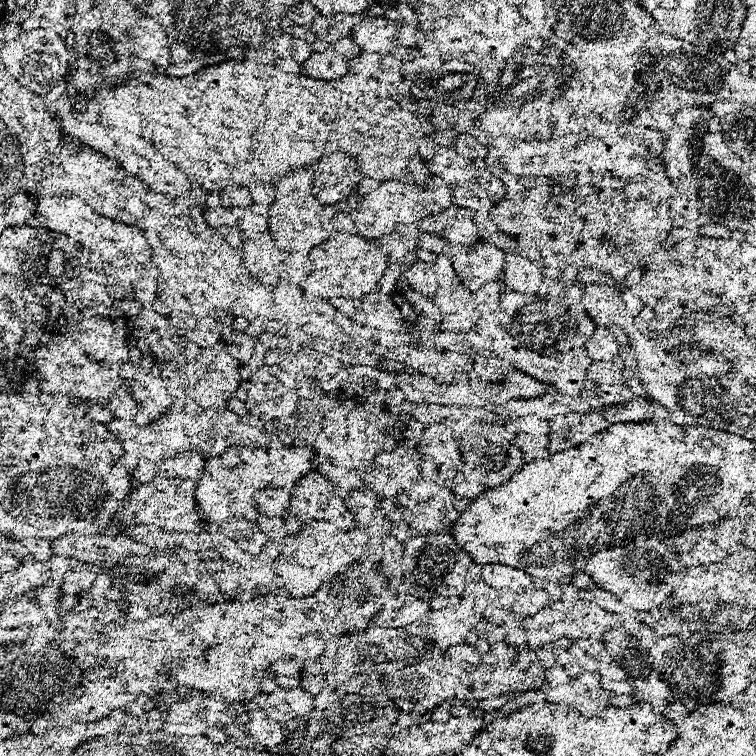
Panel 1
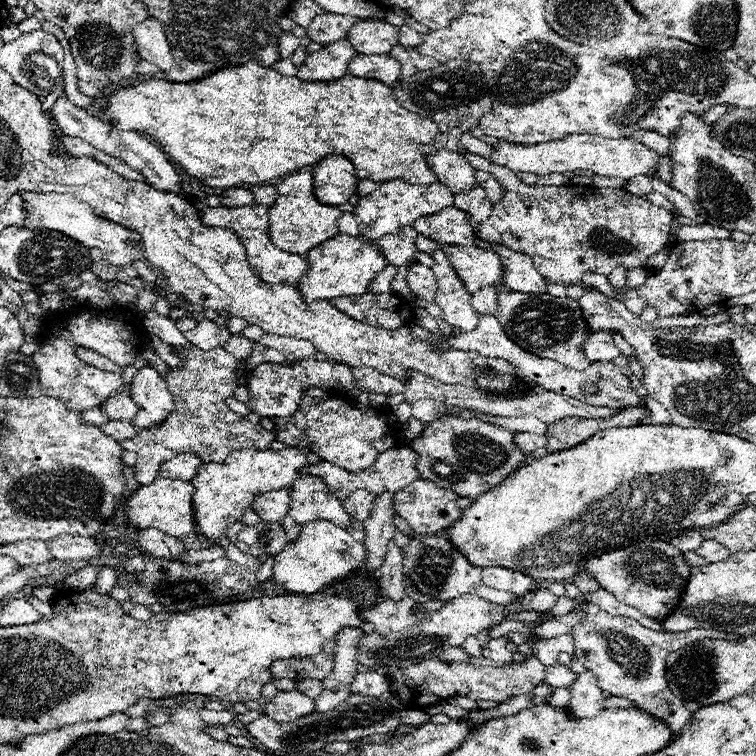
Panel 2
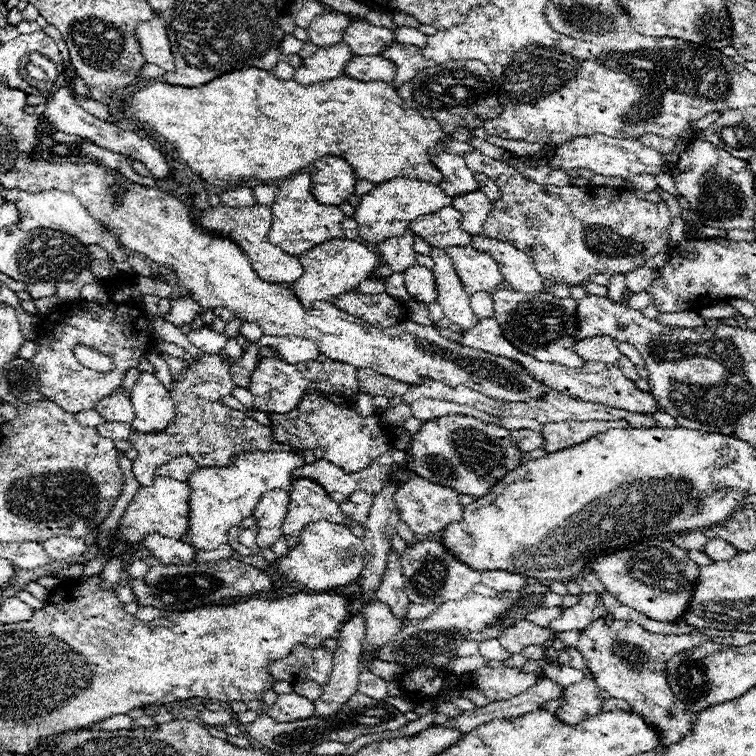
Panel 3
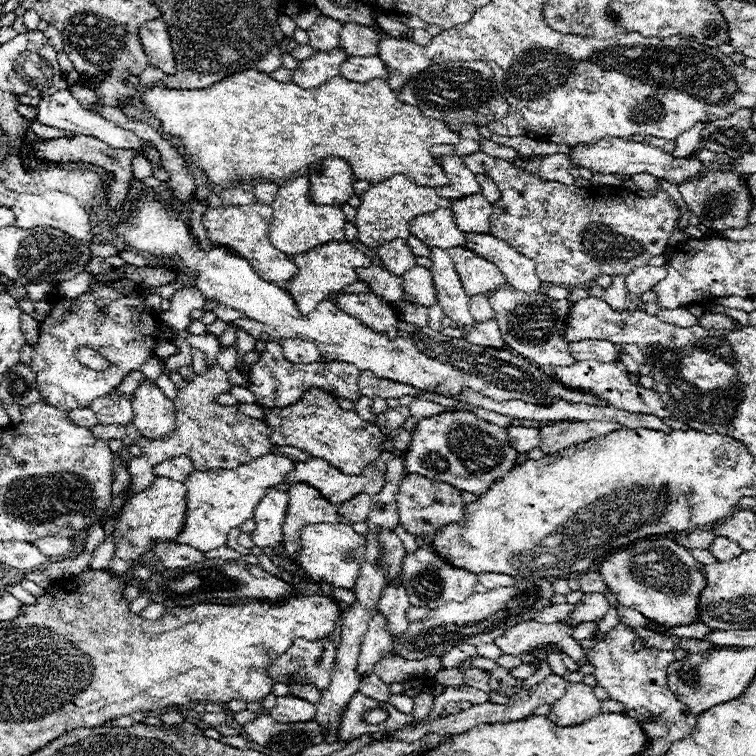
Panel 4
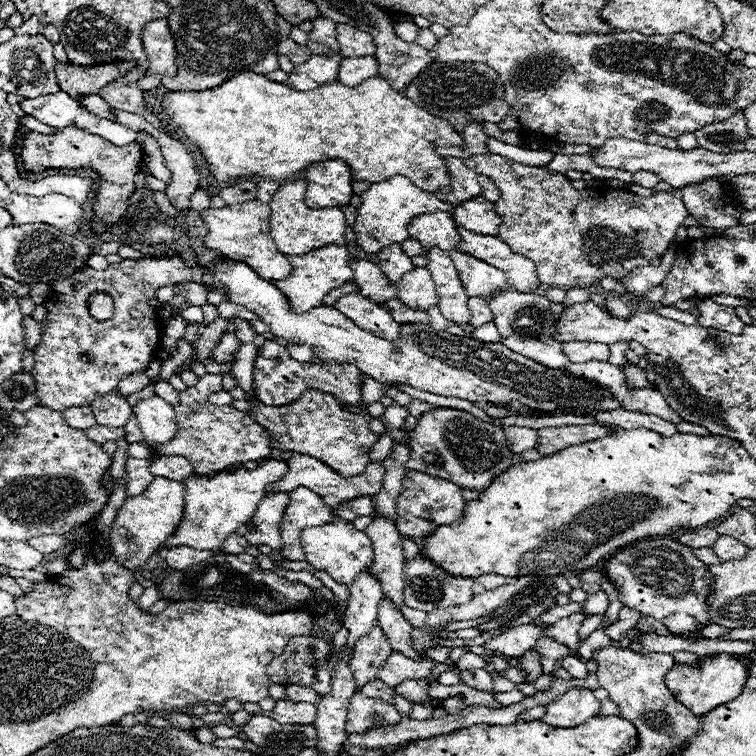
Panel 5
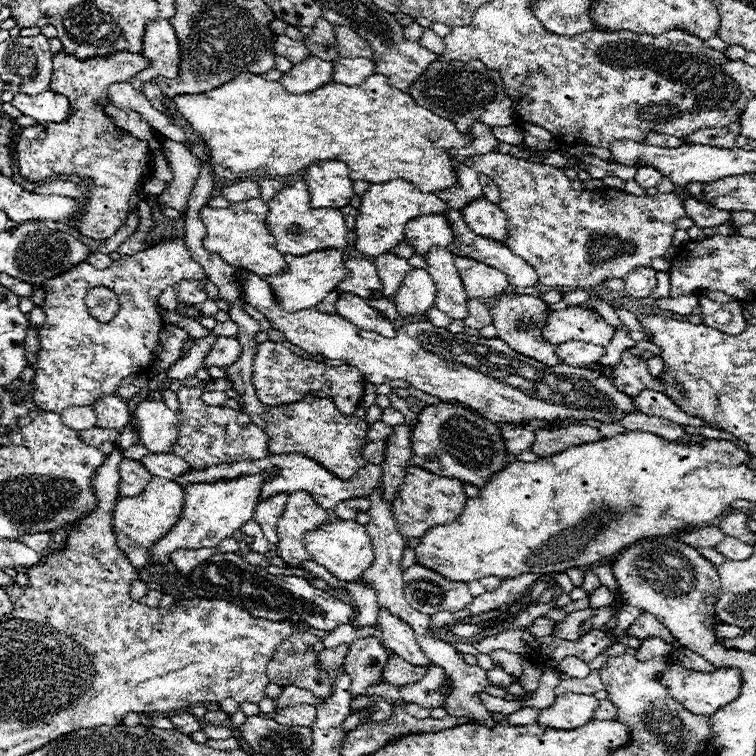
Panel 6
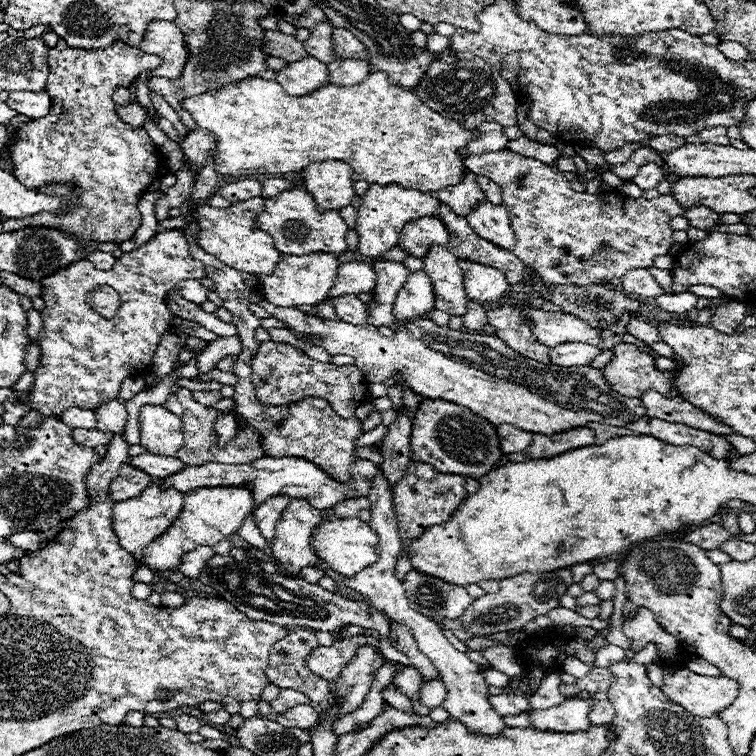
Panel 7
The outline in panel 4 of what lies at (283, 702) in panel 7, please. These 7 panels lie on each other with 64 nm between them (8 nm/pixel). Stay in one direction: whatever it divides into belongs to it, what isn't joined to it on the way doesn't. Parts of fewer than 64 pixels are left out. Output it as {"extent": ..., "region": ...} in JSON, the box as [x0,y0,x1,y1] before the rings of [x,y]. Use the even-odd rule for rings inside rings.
{"extent":[290,684,320,704],"region":[[[292,684],[290,694],[296,694],[296,698],[308,698],[308,702],[312,704],[320,700],[320,690],[312,684]]]}

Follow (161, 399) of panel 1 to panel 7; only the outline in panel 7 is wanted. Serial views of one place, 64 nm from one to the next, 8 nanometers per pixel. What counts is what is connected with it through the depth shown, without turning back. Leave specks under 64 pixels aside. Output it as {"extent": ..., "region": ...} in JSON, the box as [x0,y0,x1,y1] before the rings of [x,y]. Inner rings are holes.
{"extent":[140,406,184,456],"region":[[[142,406],[142,410],[140,410],[140,444],[150,454],[176,456],[182,442],[184,442],[184,436],[182,436],[182,420],[180,420],[180,416],[168,412],[164,406]]]}

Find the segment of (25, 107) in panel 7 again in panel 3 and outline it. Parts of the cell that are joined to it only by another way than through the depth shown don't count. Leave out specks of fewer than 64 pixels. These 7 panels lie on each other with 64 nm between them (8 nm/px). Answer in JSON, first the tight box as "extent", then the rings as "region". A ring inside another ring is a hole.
{"extent":[42,88,170,182],"region":[[[60,88],[60,90],[54,94],[54,98],[46,104],[42,116],[44,116],[44,122],[48,122],[48,124],[50,124],[52,128],[56,128],[56,130],[62,130],[62,132],[66,132],[66,134],[76,134],[76,136],[80,136],[80,138],[86,138],[86,140],[90,140],[90,142],[94,142],[94,144],[98,144],[98,146],[102,146],[102,148],[106,148],[106,150],[110,150],[110,152],[116,152],[116,154],[122,154],[122,156],[126,156],[126,158],[136,158],[136,160],[144,162],[144,164],[150,168],[152,178],[156,178],[158,182],[168,178],[168,170],[170,170],[170,168],[168,168],[164,156],[162,156],[148,140],[142,140],[136,132],[122,130],[120,126],[116,126],[116,124],[112,124],[112,122],[104,122],[104,120],[92,116],[90,112],[86,112],[84,108],[80,108],[80,106],[76,104],[76,100],[70,96],[68,88]]]}

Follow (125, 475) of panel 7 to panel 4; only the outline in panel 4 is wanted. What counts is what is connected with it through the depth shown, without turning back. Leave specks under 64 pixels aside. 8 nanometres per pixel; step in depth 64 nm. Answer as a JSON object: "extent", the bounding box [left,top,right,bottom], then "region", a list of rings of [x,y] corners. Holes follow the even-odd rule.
{"extent":[128,366,272,494],"region":[[[208,366],[202,376],[194,374],[192,380],[186,380],[186,386],[178,390],[178,398],[174,402],[176,406],[176,430],[168,434],[164,440],[148,440],[140,438],[136,446],[142,448],[140,458],[132,458],[128,462],[128,472],[132,476],[132,486],[130,492],[138,494],[152,486],[154,482],[154,472],[152,468],[168,458],[174,456],[188,456],[194,462],[194,468],[198,472],[208,472],[208,470],[224,470],[224,468],[236,468],[244,462],[252,462],[254,458],[260,458],[264,454],[272,452],[272,442],[270,442],[270,430],[264,422],[254,420],[246,414],[242,414],[238,408],[230,406],[220,406],[214,402],[216,394],[230,392],[232,384],[228,382],[228,374],[220,366]]]}

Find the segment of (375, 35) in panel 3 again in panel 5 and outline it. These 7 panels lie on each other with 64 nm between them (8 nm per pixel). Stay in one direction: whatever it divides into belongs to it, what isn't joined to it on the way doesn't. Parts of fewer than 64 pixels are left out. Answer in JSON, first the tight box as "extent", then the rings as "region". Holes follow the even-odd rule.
{"extent":[336,24,376,58],"region":[[[338,24],[336,26],[336,38],[338,38],[338,44],[340,44],[340,54],[344,58],[374,56],[374,52],[376,52],[372,36],[368,32],[360,32],[354,26]]]}

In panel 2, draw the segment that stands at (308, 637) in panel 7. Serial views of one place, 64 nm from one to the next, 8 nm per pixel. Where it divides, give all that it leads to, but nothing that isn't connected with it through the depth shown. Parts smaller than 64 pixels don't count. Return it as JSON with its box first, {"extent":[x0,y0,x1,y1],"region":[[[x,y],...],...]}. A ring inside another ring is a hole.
{"extent":[270,638,336,682],"region":[[[330,638],[324,642],[320,654],[314,654],[312,658],[288,658],[288,660],[276,660],[270,664],[270,672],[276,680],[290,680],[300,682],[304,678],[316,678],[324,682],[332,672],[332,660],[334,660],[336,640]]]}

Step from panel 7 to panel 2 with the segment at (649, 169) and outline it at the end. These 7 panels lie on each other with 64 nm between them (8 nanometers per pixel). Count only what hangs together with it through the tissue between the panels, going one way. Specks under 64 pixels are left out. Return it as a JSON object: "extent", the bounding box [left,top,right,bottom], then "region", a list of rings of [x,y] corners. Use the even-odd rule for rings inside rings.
{"extent":[628,176,652,196],"region":[[[636,176],[628,180],[628,190],[638,196],[646,196],[652,192],[652,176]]]}

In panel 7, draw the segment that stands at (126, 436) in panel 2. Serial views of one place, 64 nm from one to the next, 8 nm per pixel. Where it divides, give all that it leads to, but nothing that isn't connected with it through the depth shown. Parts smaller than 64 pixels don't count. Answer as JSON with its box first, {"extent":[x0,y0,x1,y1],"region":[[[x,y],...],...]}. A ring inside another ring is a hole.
{"extent":[72,428,114,448],"region":[[[74,428],[72,436],[76,440],[76,444],[88,446],[88,448],[96,448],[96,446],[106,446],[114,434],[108,432],[100,432],[100,430],[86,430],[86,428]]]}

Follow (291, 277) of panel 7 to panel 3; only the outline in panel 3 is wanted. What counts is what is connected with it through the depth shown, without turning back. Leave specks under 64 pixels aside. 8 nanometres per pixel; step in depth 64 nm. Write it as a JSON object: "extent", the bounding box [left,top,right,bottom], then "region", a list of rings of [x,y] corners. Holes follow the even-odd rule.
{"extent":[290,238,380,310],"region":[[[334,238],[324,244],[318,244],[316,248],[310,248],[306,254],[298,256],[298,260],[304,268],[304,274],[290,284],[290,290],[296,294],[296,298],[300,298],[304,310],[312,310],[312,302],[316,300],[328,300],[350,292],[380,266],[374,252],[348,238]]]}

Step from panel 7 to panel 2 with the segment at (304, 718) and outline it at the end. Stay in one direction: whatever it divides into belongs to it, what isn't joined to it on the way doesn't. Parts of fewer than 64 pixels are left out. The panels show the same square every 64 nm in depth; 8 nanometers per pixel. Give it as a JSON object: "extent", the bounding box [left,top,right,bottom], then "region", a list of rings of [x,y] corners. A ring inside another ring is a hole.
{"extent":[264,690,314,722],"region":[[[292,690],[292,692],[278,692],[272,702],[264,704],[264,714],[276,718],[276,722],[290,722],[304,714],[312,714],[314,700],[308,696]]]}

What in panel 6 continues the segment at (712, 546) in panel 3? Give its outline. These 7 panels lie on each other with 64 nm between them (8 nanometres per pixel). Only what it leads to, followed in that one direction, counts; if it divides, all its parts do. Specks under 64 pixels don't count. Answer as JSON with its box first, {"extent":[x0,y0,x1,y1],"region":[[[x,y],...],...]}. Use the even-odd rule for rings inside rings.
{"extent":[716,536,754,560],"region":[[[726,536],[724,542],[720,542],[720,546],[716,546],[716,550],[720,554],[726,556],[726,560],[744,560],[744,558],[750,558],[752,552],[754,552],[754,546],[738,540],[738,538],[732,538],[732,536]]]}

